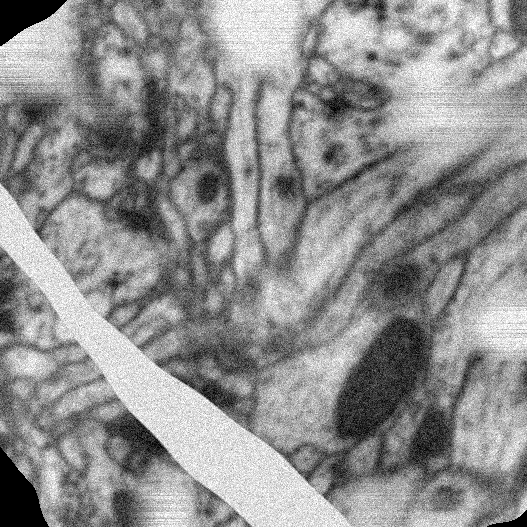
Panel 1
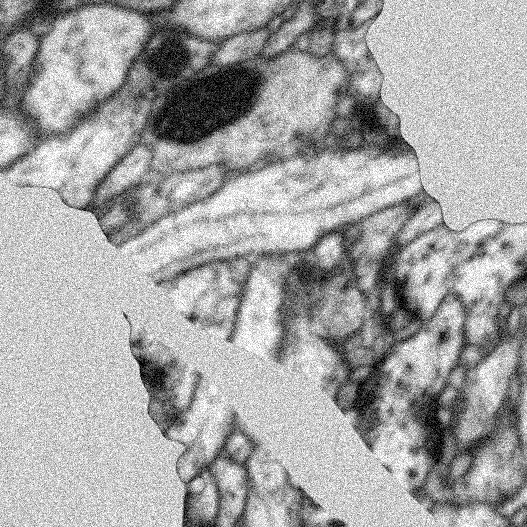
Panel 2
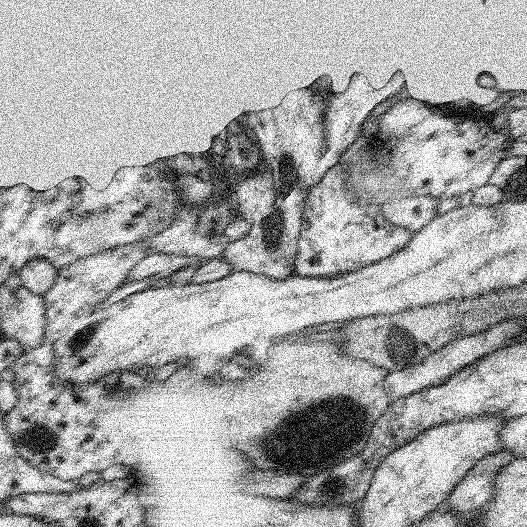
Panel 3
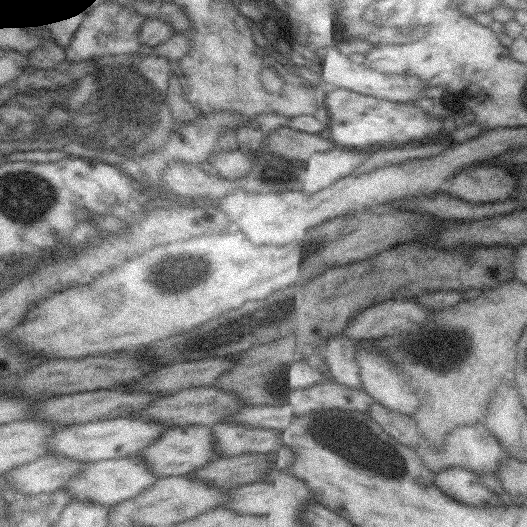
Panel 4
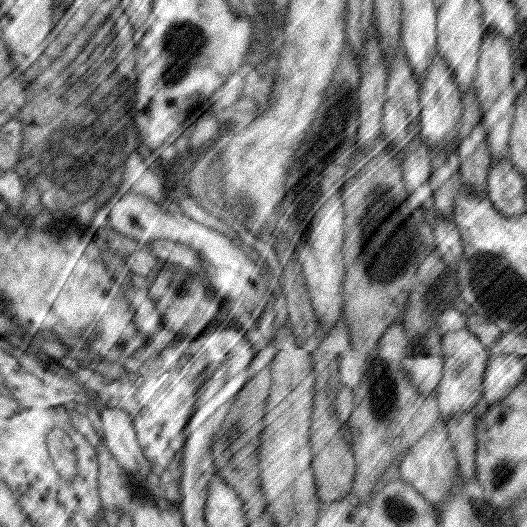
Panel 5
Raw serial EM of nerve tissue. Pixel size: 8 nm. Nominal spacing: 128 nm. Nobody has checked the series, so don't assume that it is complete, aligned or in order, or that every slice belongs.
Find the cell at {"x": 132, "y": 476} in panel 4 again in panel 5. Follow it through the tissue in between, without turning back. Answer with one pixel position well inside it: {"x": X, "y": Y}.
{"x": 458, "y": 32}

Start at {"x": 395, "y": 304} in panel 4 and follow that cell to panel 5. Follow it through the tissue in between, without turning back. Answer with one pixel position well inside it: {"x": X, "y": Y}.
{"x": 392, "y": 349}

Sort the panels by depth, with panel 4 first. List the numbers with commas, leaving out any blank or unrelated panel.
4, 5, 1, 2, 3

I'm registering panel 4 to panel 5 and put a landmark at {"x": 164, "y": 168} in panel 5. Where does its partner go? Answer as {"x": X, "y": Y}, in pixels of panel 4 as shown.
{"x": 161, "y": 198}

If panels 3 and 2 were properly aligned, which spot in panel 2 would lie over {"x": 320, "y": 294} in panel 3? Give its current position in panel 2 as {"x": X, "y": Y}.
{"x": 210, "y": 228}

